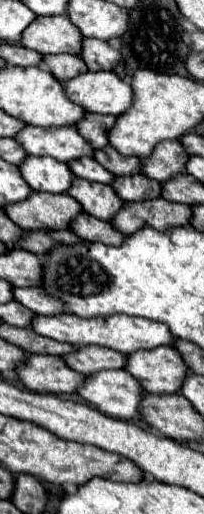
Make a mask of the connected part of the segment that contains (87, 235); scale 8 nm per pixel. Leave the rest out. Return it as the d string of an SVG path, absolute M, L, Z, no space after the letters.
M78 213L78 217L70 223L70 231L84 241L100 241L104 245L120 245L124 241L124 235L110 227L108 221L90 217L88 213Z

